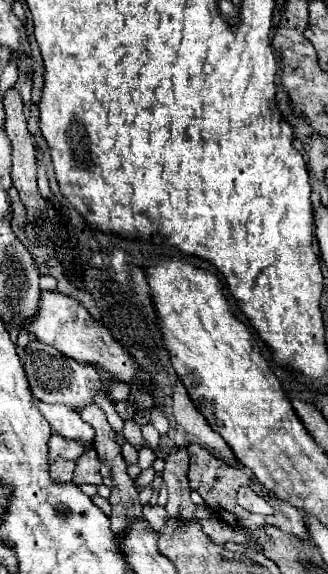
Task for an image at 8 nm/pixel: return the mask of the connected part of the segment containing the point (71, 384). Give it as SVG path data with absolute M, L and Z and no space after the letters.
M32 340L28 348L24 350L24 368L26 376L30 382L30 390L34 398L42 402L56 402L56 404L66 404L74 410L84 408L84 404L90 404L94 394L102 390L100 376L92 364L80 364L68 356L62 356L58 350L40 344L38 340Z

